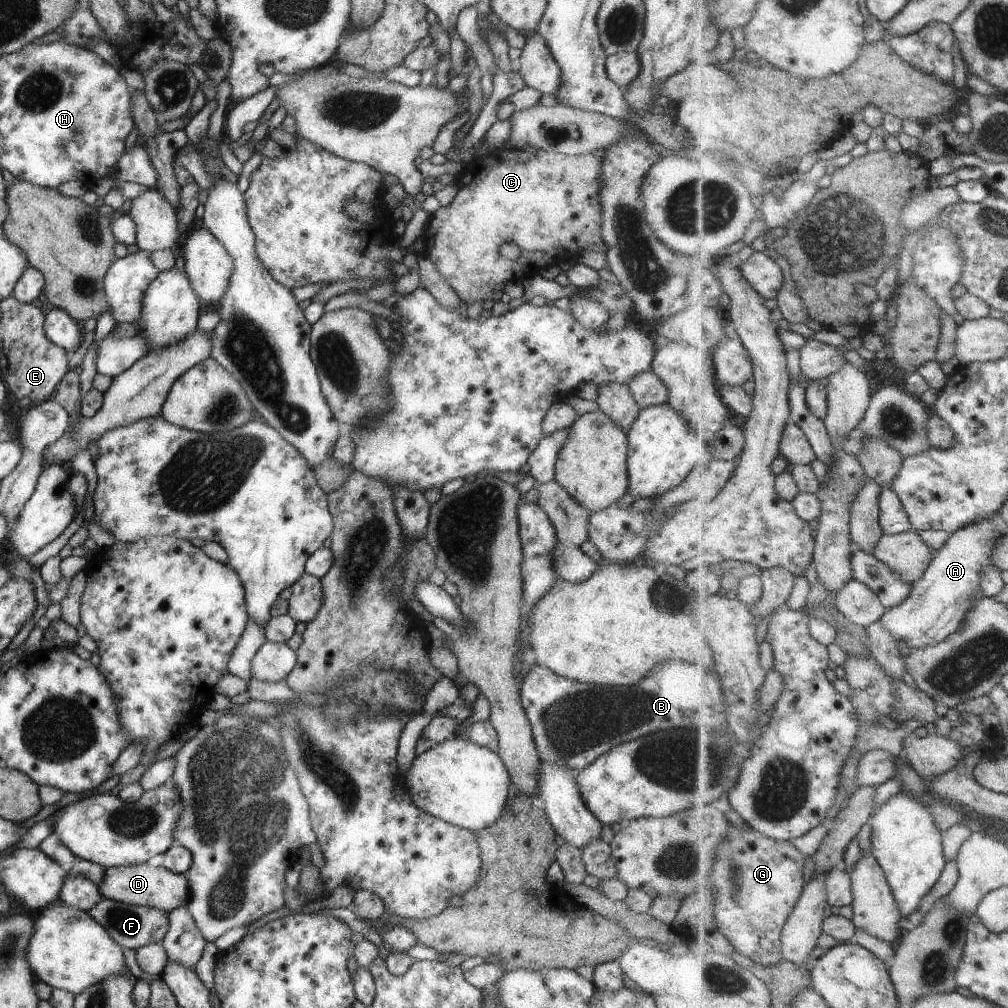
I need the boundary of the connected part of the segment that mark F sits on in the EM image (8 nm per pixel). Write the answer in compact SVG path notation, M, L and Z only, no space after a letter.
M101 897L99 902L87 912L120 947L129 948L129 950L136 950L151 943L159 943L168 931L168 913L153 907L128 905Z

